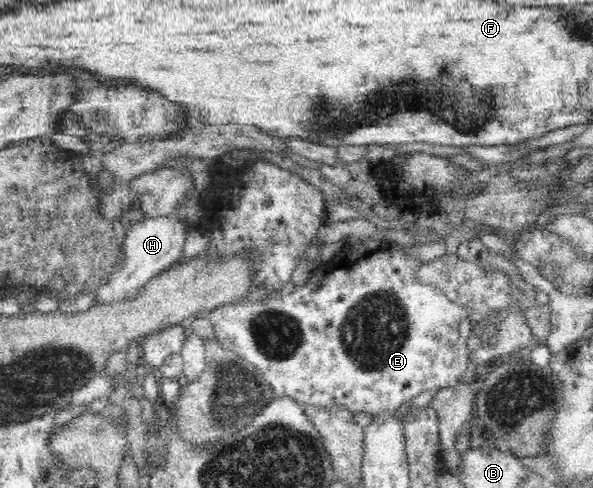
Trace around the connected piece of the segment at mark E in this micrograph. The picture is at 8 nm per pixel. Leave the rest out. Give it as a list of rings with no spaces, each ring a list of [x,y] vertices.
[[[389,237],[383,239],[355,239],[349,238],[343,241],[343,247],[339,249],[335,257],[325,264],[318,264],[311,277],[303,287],[297,287],[289,295],[279,296],[273,294],[265,300],[251,299],[247,303],[231,301],[215,307],[209,311],[209,317],[213,324],[214,335],[220,340],[222,346],[236,353],[237,356],[255,366],[264,375],[271,386],[275,397],[287,396],[302,405],[321,405],[328,407],[331,403],[347,405],[353,413],[370,413],[372,416],[381,411],[393,411],[400,407],[406,408],[407,404],[423,391],[435,389],[435,387],[455,387],[459,379],[465,374],[467,360],[467,340],[472,335],[472,323],[469,321],[469,309],[447,298],[443,290],[437,288],[434,283],[425,283],[420,279],[419,269],[423,261],[419,258],[409,257],[403,253],[403,249],[395,245]]]

